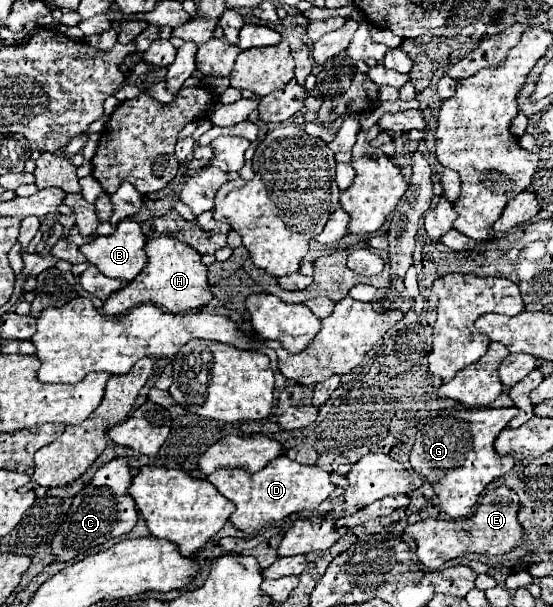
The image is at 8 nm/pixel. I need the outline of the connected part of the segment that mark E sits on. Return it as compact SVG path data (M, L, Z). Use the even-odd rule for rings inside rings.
M495 488L483 494L475 514L471 514L465 520L437 520L427 518L413 526L407 526L405 532L415 540L417 544L417 558L419 562L429 568L437 570L445 562L465 556L469 552L481 552L481 554L505 554L511 548L515 548L523 536L523 528L517 522L517 510L519 510L519 498L517 494L507 488Z

